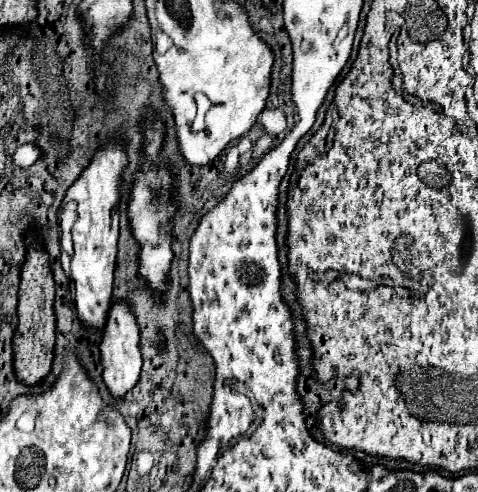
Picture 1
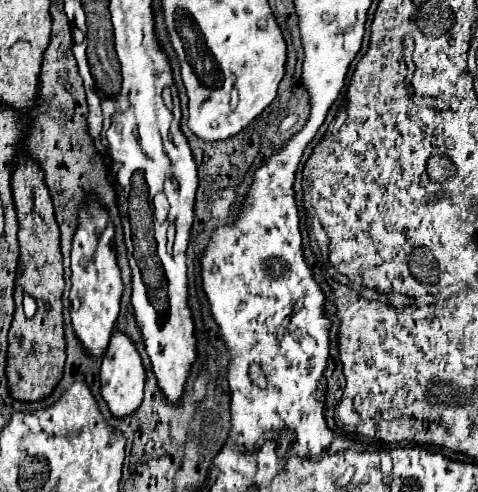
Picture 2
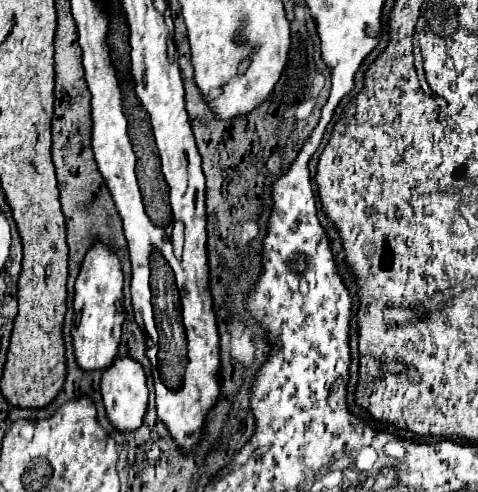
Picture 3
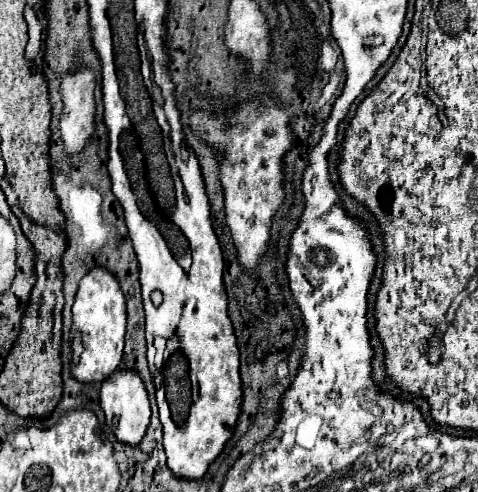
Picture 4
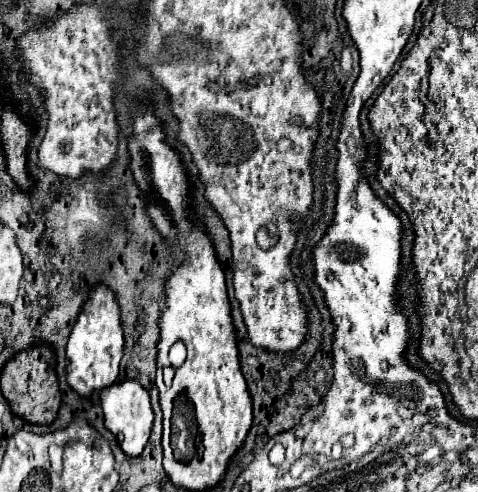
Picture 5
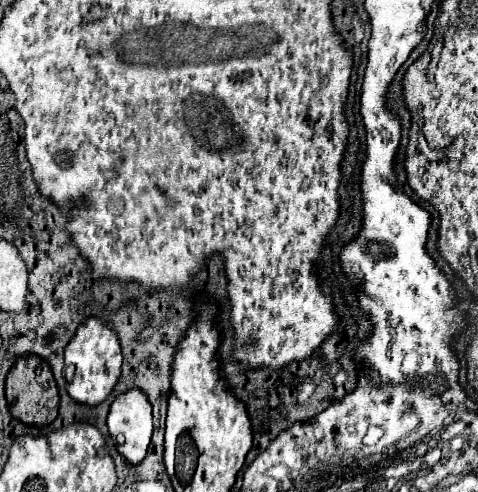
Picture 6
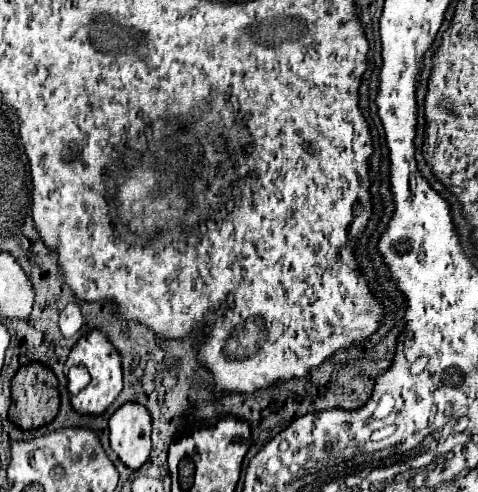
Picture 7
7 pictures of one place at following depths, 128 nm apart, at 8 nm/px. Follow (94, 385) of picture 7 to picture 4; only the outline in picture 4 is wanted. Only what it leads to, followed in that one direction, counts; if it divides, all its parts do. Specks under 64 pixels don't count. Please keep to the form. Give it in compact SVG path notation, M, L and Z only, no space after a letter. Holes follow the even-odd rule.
M106 268L90 270L80 282L72 314L74 314L72 334L80 334L84 346L80 362L72 366L72 376L78 382L88 384L104 382L118 368L122 360L124 332L126 332L126 300L114 274L108 272Z

